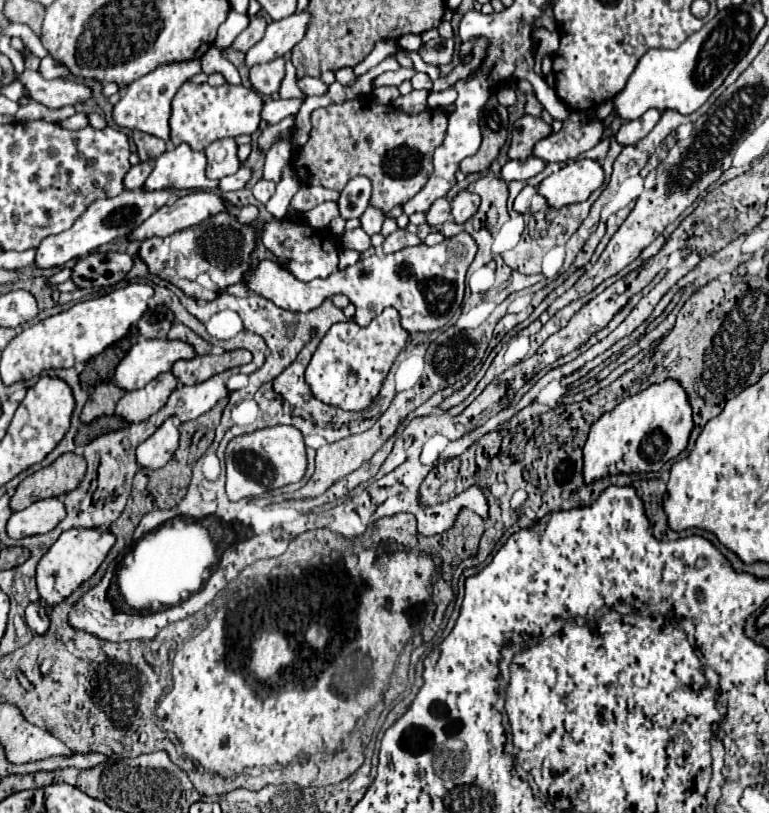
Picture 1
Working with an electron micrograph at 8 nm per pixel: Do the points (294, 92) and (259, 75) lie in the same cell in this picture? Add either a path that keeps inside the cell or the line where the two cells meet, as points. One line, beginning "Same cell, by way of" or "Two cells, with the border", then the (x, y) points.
Two cells, with the border (278, 93), (280, 82), (282, 81), (282, 78), (285, 74), (285, 57)

